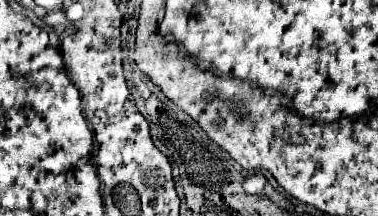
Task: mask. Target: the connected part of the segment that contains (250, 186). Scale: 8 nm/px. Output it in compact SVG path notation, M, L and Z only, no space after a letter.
M257 172L257 174L249 174L249 176L245 178L245 182L243 182L243 190L245 190L247 194L261 194L265 182L267 182L267 178L265 178L263 174L259 174L259 172Z

